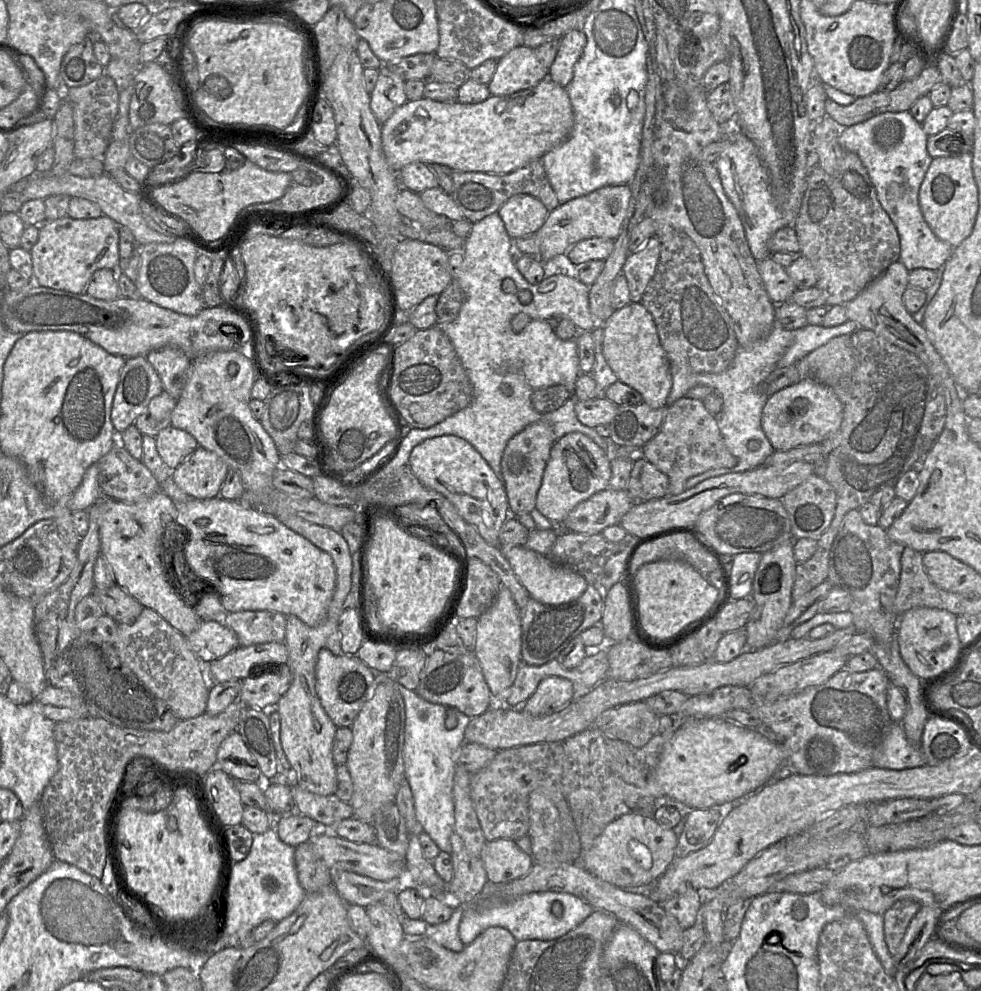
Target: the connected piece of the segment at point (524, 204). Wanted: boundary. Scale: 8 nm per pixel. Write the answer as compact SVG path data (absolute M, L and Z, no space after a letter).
M528 194L512 196L497 212L512 239L535 234L550 213L538 198Z

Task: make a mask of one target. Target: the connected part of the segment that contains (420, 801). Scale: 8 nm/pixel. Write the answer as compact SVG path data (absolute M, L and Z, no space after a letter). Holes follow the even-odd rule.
M395 682L395 687L399 689L405 704L405 779L413 794L416 818L422 831L432 838L441 851L450 854L450 836L455 822L452 789L456 754L465 743L465 730L471 718L456 708L426 701L415 690L409 690L398 682ZM447 708L453 710L458 721L457 726L451 730L445 727Z

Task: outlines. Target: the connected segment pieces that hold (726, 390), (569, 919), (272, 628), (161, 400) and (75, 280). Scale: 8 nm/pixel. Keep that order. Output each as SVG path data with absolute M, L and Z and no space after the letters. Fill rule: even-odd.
M775 322L770 332L761 340L748 347L740 347L731 366L724 372L712 373L685 373L671 366L672 387L667 397L666 406L673 404L688 391L697 385L709 386L722 398L721 412L716 416L718 427L729 453L736 458L736 465L708 470L691 477L685 483L685 490L690 489L702 481L725 474L745 472L763 465L774 453L774 448L761 426L761 415L768 399L759 391L760 384L775 370L777 362L793 343L795 330L787 330Z
M552 891L528 893L494 905L480 904L477 900L467 906L455 906L451 917L446 922L437 925L428 924L425 936L454 952L463 951L482 932L495 926L507 929L517 941L554 940L576 928L594 910L589 903L575 895ZM554 902L562 905L561 917L556 917L552 913Z
M240 611L227 614L221 621L230 628L238 638L239 646L246 647L270 642L284 642L287 616L276 611Z
M162 391L148 403L145 411L134 421L133 425L142 435L155 437L163 428L171 425L171 414L176 399Z
M106 215L90 219L69 216L38 225L39 234L30 250L33 282L70 293L85 293L92 274L102 268L118 270L119 226Z

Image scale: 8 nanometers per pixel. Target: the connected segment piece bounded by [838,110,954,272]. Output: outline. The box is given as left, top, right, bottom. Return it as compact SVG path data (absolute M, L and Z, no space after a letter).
M909 110L875 115L846 127L838 138L841 147L856 153L865 166L881 206L897 229L899 261L909 272L918 268L937 271L946 264L954 250L933 233L919 205L920 187L933 160L927 151L927 139L928 135Z

